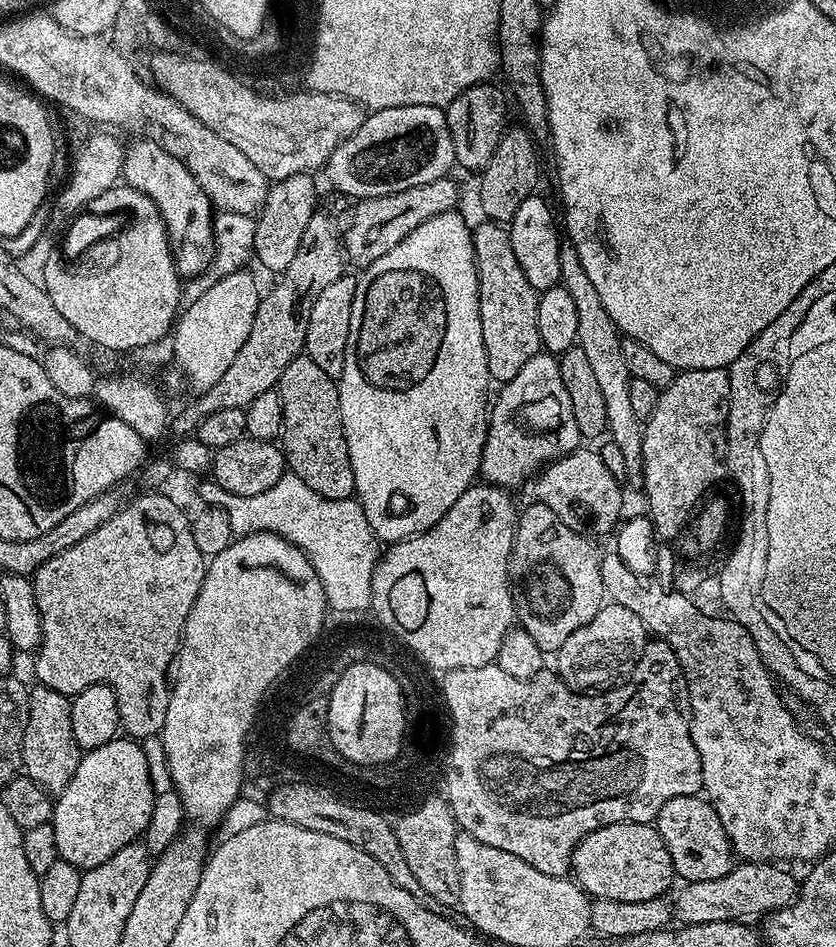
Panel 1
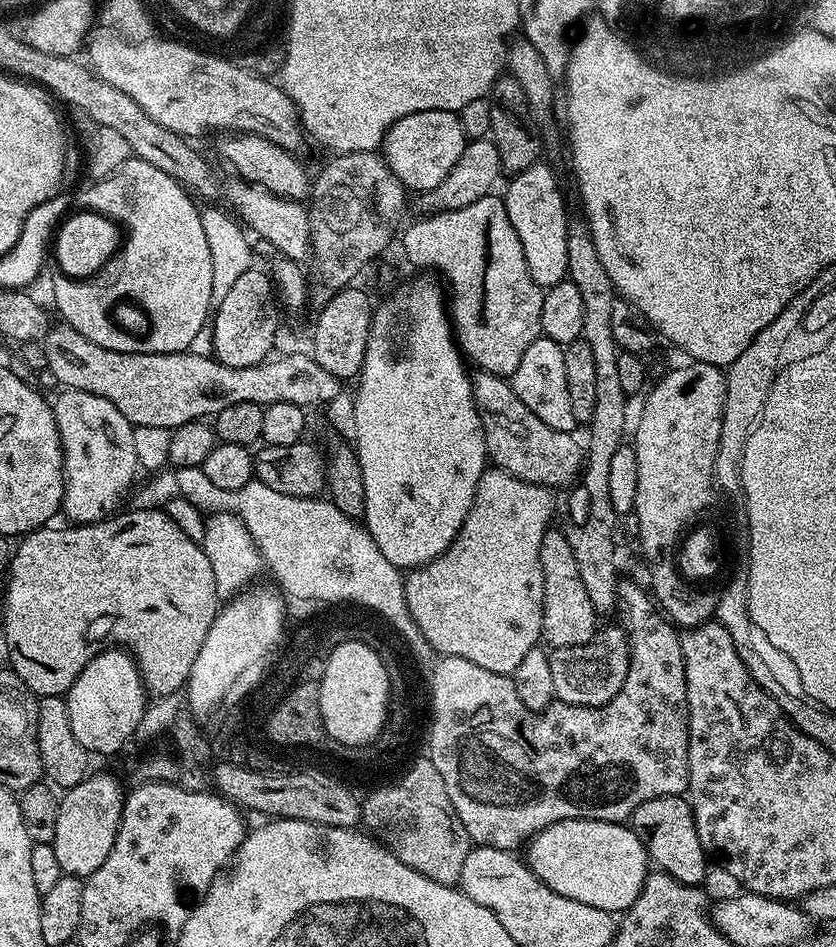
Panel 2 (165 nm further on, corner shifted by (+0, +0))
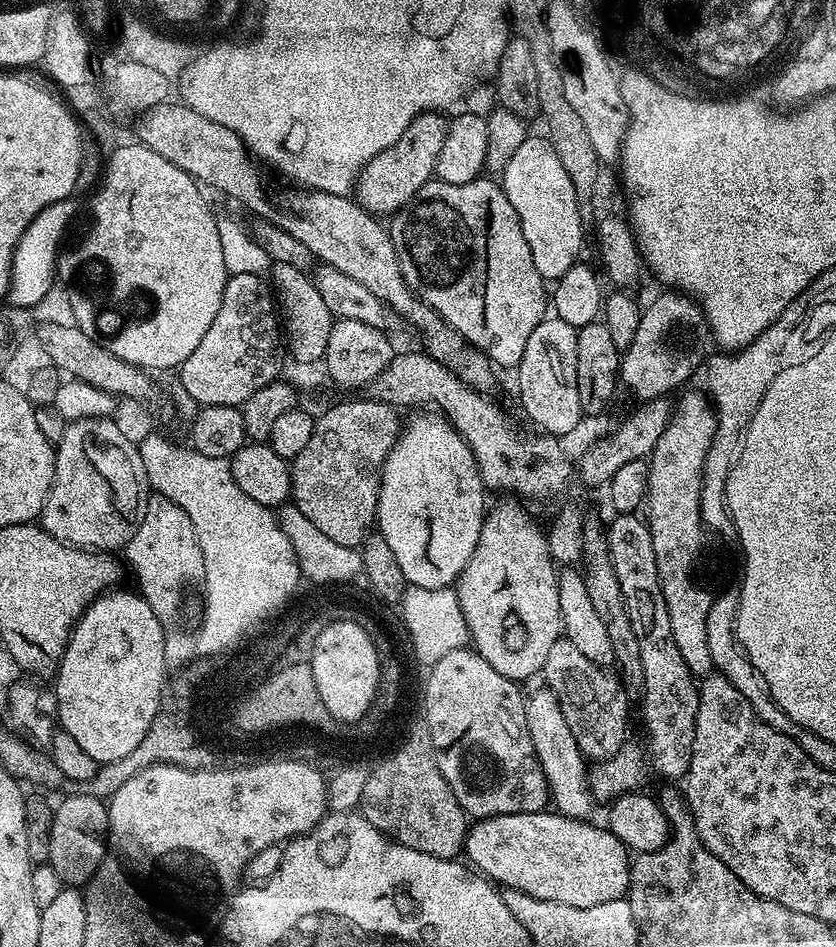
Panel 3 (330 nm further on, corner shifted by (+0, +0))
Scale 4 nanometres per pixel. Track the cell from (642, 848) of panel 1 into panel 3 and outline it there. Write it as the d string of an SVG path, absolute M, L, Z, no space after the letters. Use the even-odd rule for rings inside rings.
M555 810L485 816L468 829L468 837L464 839L466 860L493 885L522 890L522 894L530 894L530 898L542 898L546 902L562 902L562 906L602 906L602 902L625 899L630 849L618 842L607 826L600 825L599 828L592 823L561 816Z

